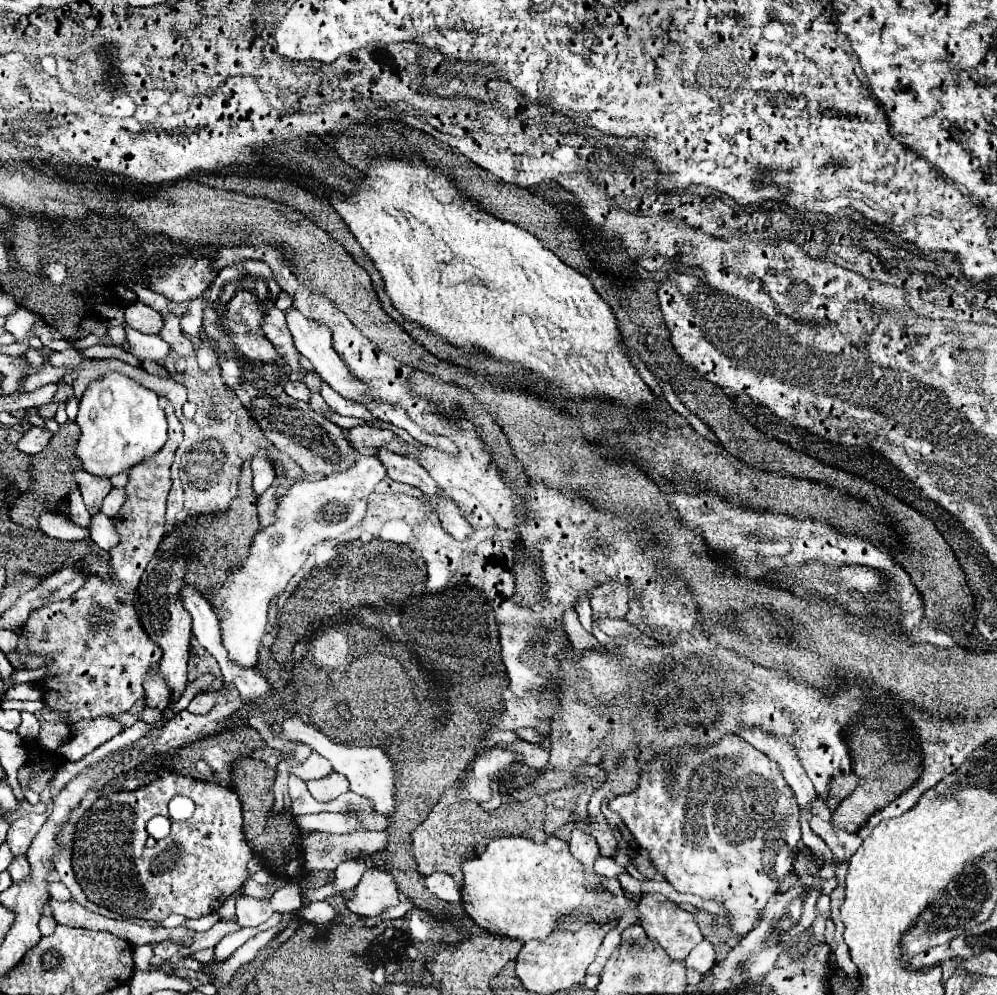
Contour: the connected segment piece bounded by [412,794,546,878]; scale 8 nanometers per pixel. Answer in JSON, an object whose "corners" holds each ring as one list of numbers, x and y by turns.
{"corners":[[442,794,434,806,440,804,444,806,444,812,438,812,438,816,428,816,412,832,412,850,422,876,430,876,432,872,448,872,454,878,462,878,464,858,480,854,480,850,484,850,484,846,488,846,492,838,502,838,510,834,510,836,524,836,536,842,546,840,544,834,546,802,540,796,534,796,526,802,508,800,496,812,492,812,492,816,486,810,482,810,480,804,462,802,458,794]]}

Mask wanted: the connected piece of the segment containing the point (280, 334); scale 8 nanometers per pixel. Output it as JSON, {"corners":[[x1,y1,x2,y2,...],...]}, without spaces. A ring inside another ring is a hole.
{"corners":[[270,308,264,316,264,324,262,324,262,330,264,334,268,336,268,340,276,346,278,354,292,366,292,370,302,370,302,366,298,364,298,350,294,348,294,342,292,342,292,336,286,328,286,322,284,322,284,314,278,310,278,308]]}

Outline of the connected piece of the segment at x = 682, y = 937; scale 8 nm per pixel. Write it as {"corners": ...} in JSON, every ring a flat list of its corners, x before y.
{"corners":[[644,894,640,896,638,910,642,914,642,928,646,934,658,942,658,946,672,958,672,960,684,960,690,950,702,940,702,932,698,924,694,922,694,916,682,908,678,908,674,902,670,902,662,894]]}

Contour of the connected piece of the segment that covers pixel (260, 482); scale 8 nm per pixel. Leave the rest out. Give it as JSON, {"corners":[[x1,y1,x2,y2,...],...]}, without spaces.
{"corners":[[258,450,258,454,252,458,252,472,254,472,254,492,256,496,260,496,274,482,274,468,266,450]]}

